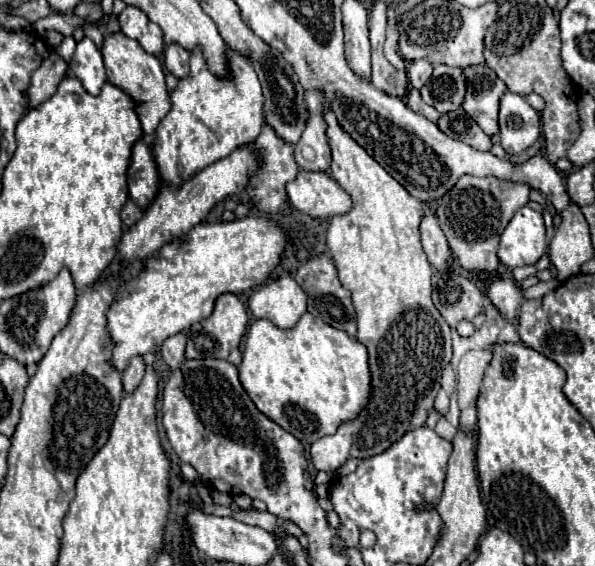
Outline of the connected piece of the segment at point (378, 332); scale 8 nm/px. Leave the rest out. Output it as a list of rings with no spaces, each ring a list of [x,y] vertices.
[[[328,102],[322,106],[322,116],[326,122],[326,136],[332,150],[332,178],[352,196],[354,206],[348,214],[330,220],[328,228],[328,248],[336,264],[340,282],[352,294],[354,310],[358,316],[356,340],[368,348],[370,360],[370,400],[362,408],[356,420],[342,422],[334,436],[324,436],[316,440],[310,448],[310,458],[316,470],[336,472],[346,460],[366,460],[386,452],[394,442],[398,442],[406,432],[426,426],[426,418],[434,406],[436,394],[440,390],[440,378],[444,366],[452,358],[450,326],[444,322],[436,306],[432,304],[432,266],[420,244],[420,216],[424,214],[424,204],[412,196],[358,144],[354,138],[338,124],[336,114]]]

